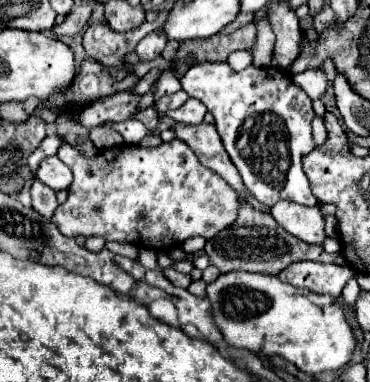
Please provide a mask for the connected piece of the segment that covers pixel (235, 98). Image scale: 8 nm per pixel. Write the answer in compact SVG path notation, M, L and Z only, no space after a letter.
M206 62L192 66L180 78L180 84L188 96L202 100L214 116L226 152L258 202L266 206L274 206L278 200L292 200L304 206L318 204L302 172L302 156L316 148L312 140L312 100L286 72L256 66L234 72L226 62Z

